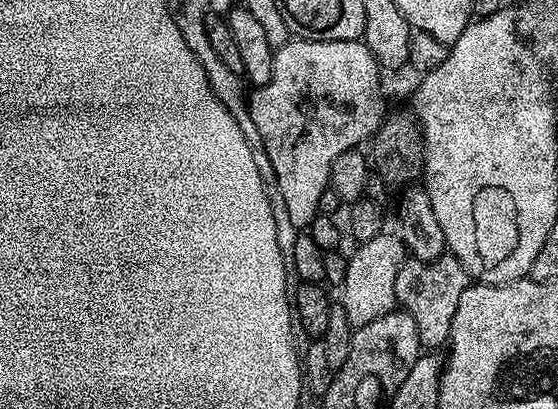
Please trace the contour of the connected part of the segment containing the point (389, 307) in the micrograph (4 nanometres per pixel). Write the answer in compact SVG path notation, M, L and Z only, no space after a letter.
M386 230L370 240L362 240L357 249L349 256L347 278L340 285L339 302L345 307L345 313L354 329L362 328L367 322L375 322L375 318L383 318L383 314L394 311L398 307L395 298L395 278L407 259L405 246L400 235Z

